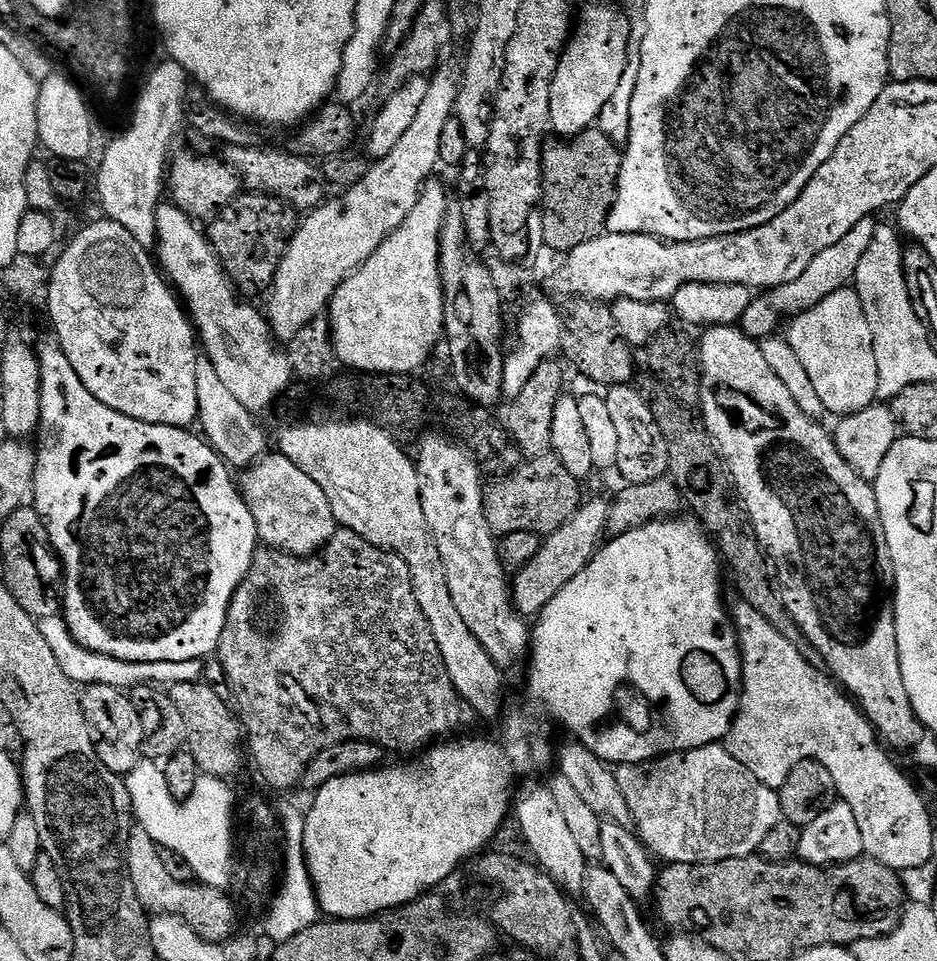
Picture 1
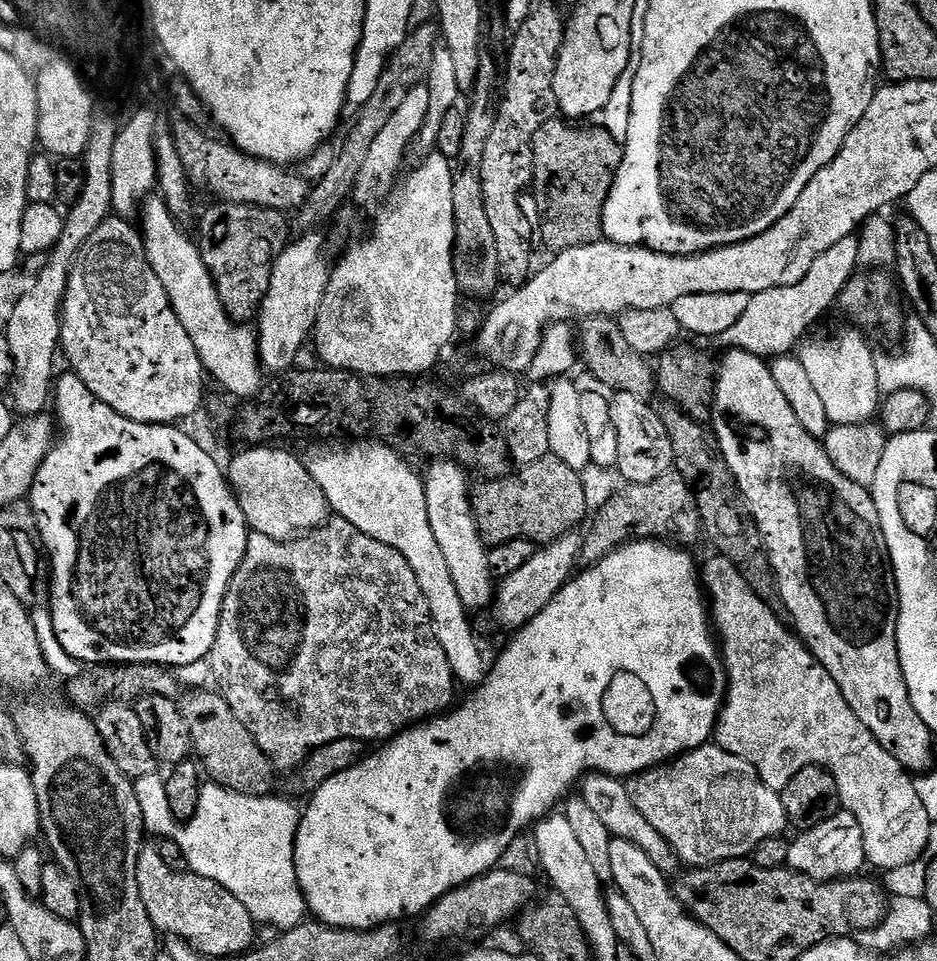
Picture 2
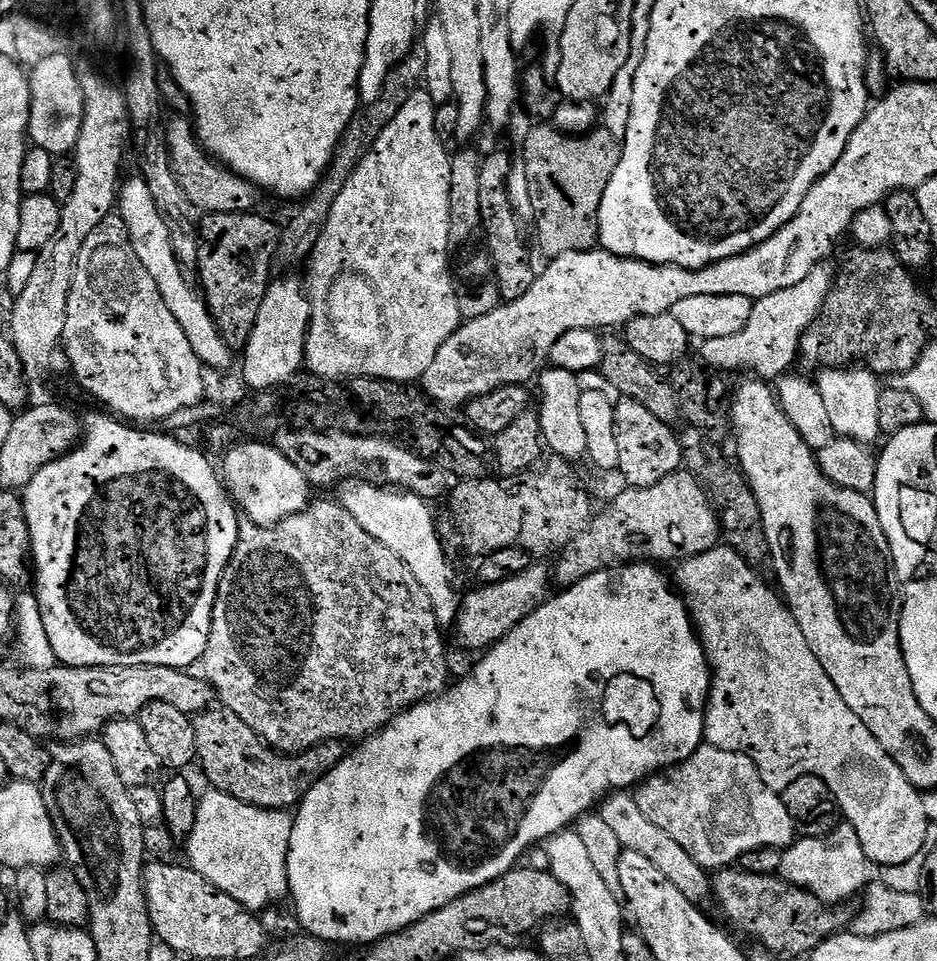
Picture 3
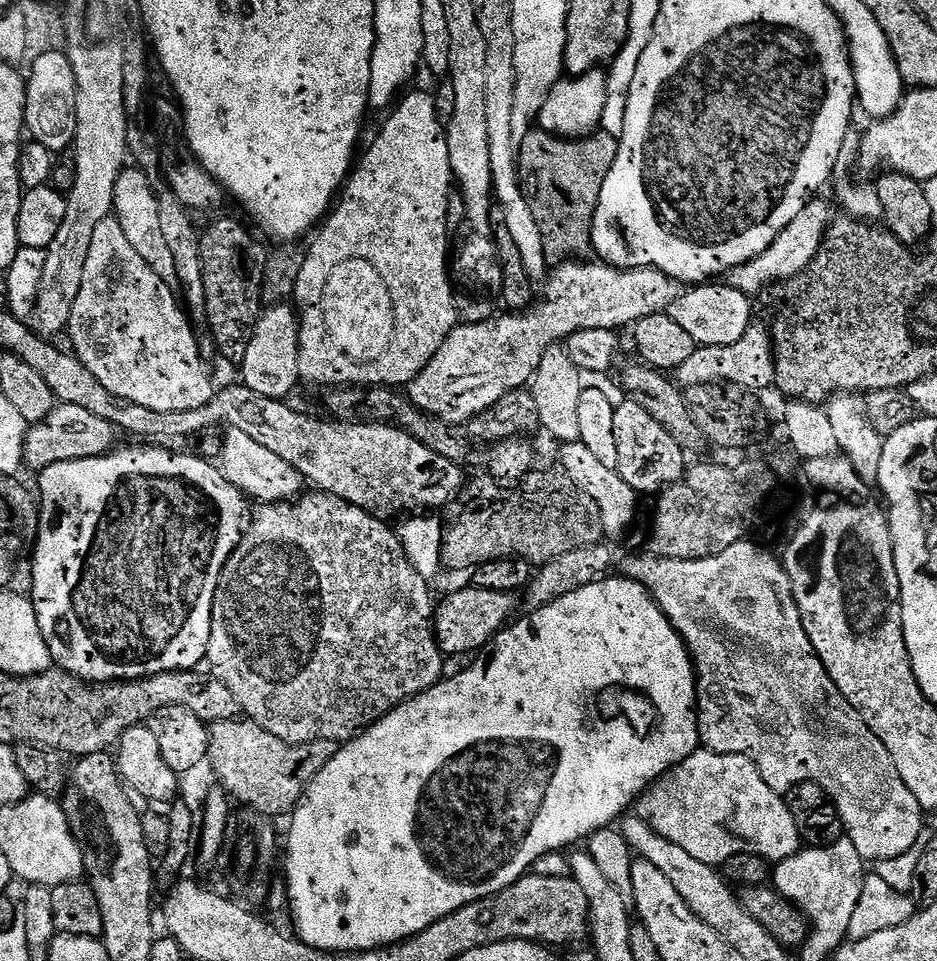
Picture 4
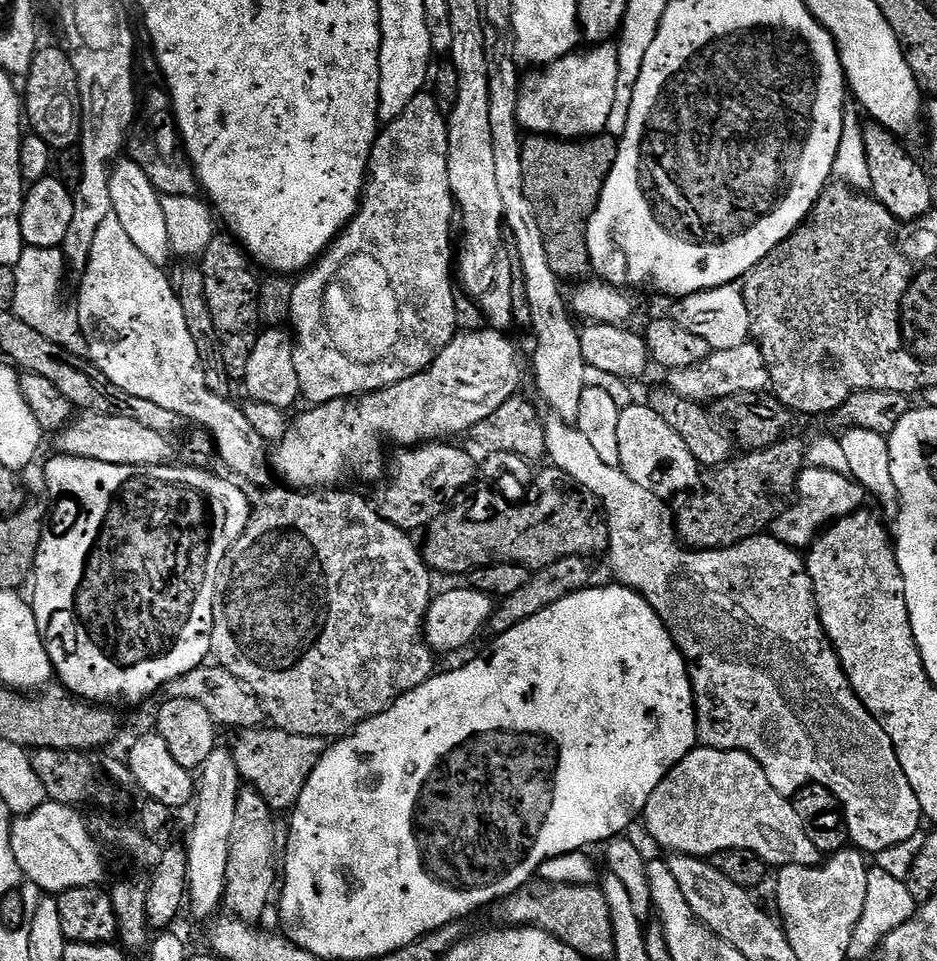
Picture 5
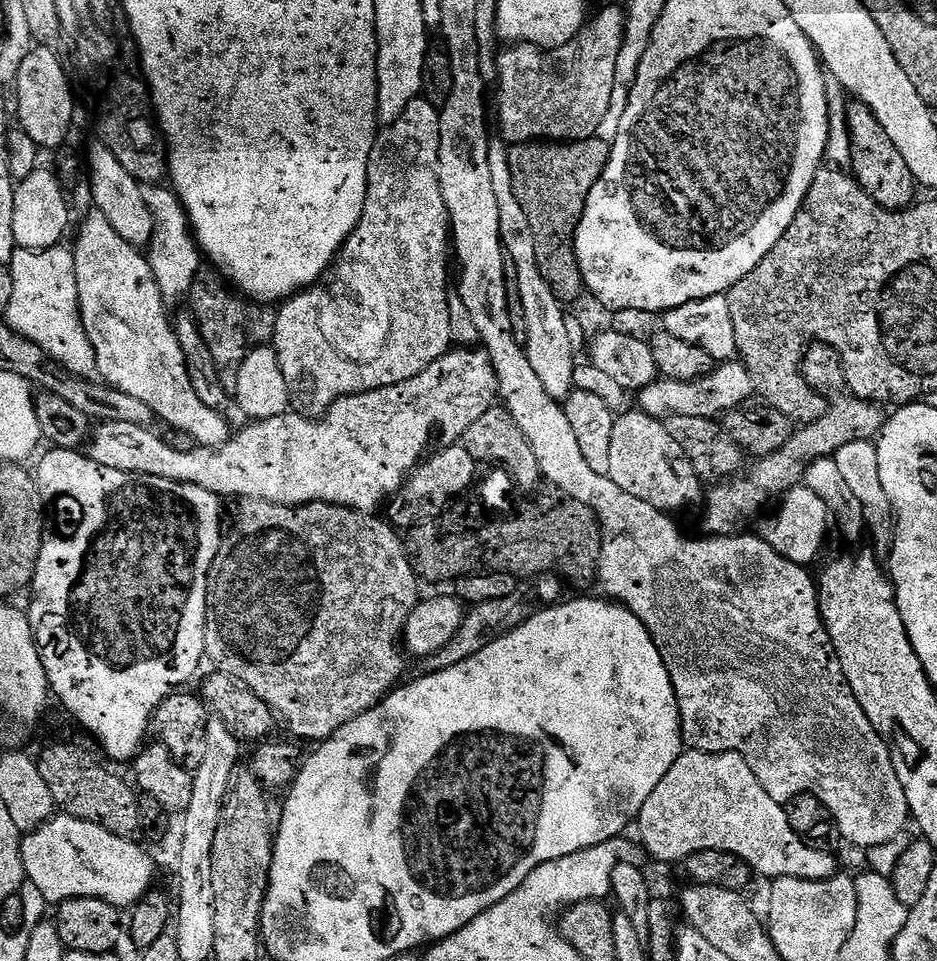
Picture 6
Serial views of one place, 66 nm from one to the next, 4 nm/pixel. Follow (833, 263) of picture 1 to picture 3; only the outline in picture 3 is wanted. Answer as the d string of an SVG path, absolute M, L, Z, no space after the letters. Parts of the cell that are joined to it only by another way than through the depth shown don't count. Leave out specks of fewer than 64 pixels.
M831 259L821 260L810 274L797 286L787 287L777 294L767 295L753 303L750 318L746 326L727 338L716 338L703 341L700 347L701 358L712 368L724 372L752 370L757 379L774 382L785 375L794 360L798 358L800 340L804 332L816 321L823 303L831 294L836 282L837 265Z

